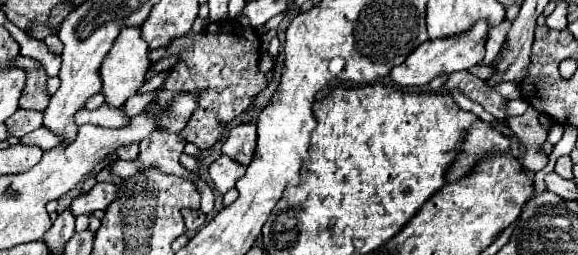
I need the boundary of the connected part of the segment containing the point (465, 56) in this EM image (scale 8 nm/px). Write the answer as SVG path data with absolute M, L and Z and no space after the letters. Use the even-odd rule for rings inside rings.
M479 21L479 25L475 25L471 33L463 33L463 37L447 37L447 41L425 41L401 65L395 65L391 69L389 79L401 87L421 87L431 83L435 77L449 75L461 69L471 69L473 65L479 65L483 61L485 47L479 45L479 41L483 41L483 33L487 33L487 25Z

